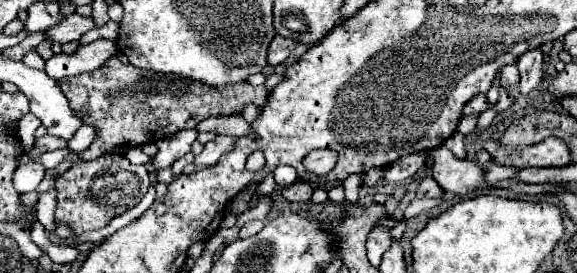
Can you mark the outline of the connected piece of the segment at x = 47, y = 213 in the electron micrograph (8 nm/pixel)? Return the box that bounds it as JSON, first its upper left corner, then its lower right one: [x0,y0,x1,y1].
[35,188,57,232]

